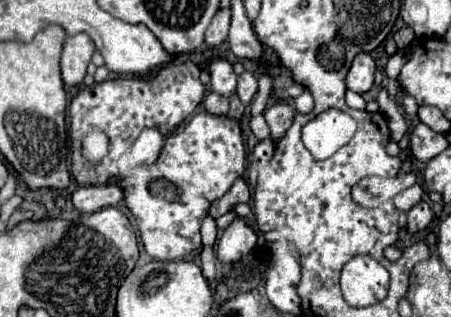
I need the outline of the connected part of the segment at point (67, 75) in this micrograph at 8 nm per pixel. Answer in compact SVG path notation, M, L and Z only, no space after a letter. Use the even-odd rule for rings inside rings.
M78 33L74 37L68 37L62 51L62 79L66 85L80 85L86 67L96 51L94 41L86 33Z

